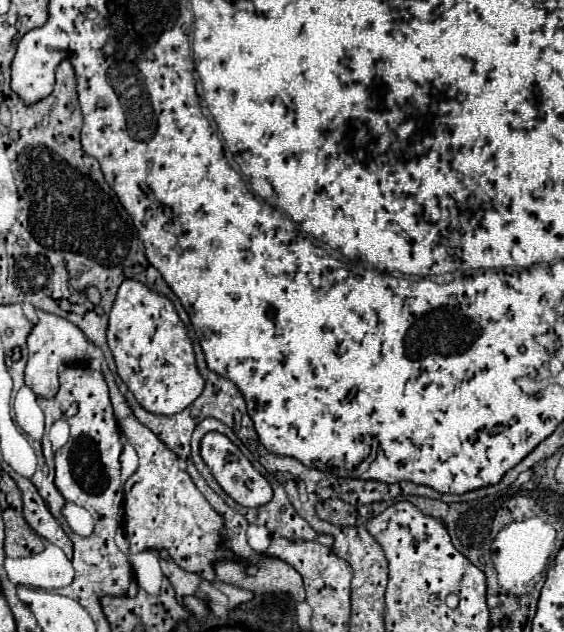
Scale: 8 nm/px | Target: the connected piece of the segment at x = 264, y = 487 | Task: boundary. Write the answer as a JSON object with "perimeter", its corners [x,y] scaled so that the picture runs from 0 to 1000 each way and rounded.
{"perimeter":[[[369,684],[362,693],[358,693],[358,703],[355,703],[355,718],[358,718],[358,728],[362,734],[372,741],[376,753],[387,759],[387,766],[394,769],[394,775],[411,788],[418,791],[426,801],[443,801],[443,804],[457,804],[472,794],[482,791],[482,772],[475,766],[475,759],[450,744],[450,737],[443,734],[443,728],[426,715],[426,709],[404,693],[404,690],[394,690],[390,684]]]}

